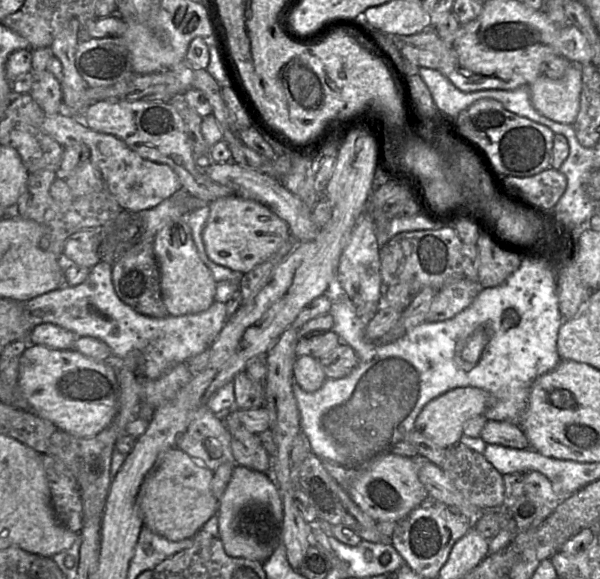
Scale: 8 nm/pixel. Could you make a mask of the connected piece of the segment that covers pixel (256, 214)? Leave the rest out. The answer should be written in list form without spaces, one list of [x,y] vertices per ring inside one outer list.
[[[232,194],[218,198],[208,206],[210,211],[202,239],[208,257],[218,265],[246,274],[291,239],[287,223],[260,202]]]

